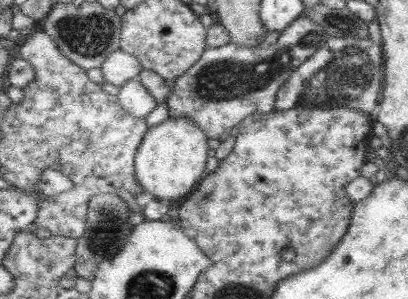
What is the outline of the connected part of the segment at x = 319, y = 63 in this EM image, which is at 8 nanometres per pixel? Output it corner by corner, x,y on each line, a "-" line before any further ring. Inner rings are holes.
328,36
324,46
303,60
281,84
276,91
273,108
283,111
348,107
369,115
380,96
380,80
383,80
381,46
369,37

